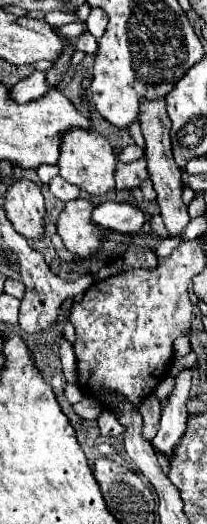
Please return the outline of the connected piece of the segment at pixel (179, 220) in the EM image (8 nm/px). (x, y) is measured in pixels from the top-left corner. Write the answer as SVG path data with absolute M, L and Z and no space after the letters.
M164 98L158 100L144 100L140 104L140 128L146 140L146 160L148 160L148 172L150 178L154 182L154 190L158 192L158 206L160 206L160 216L166 224L168 236L178 236L184 232L184 228L188 226L190 218L188 218L188 210L186 204L182 202L182 186L180 186L180 168L174 162L172 156L172 140L170 140L170 120L166 114L166 102Z

